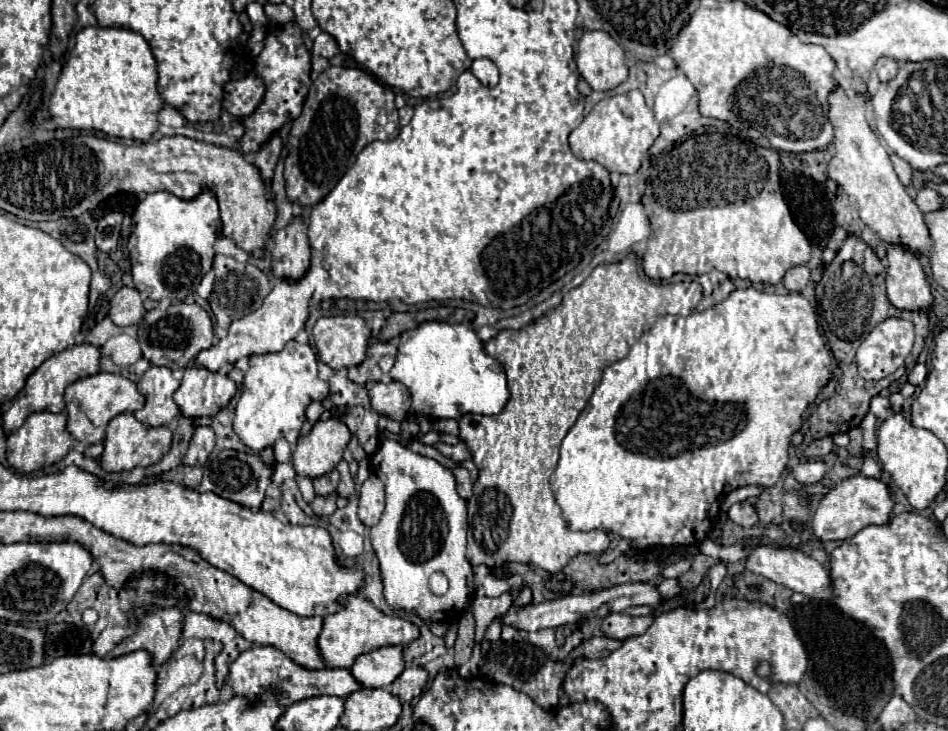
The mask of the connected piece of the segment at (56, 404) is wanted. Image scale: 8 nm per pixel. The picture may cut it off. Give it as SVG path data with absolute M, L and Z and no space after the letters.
M79 344L73 346L69 350L59 352L57 356L51 356L49 360L45 360L25 382L23 392L17 396L17 400L13 402L13 406L3 414L3 428L7 434L15 432L17 428L21 428L21 424L25 422L25 418L33 412L63 412L65 410L65 402L63 402L63 392L69 384L93 376L99 372L99 362L101 360L101 350L93 344Z

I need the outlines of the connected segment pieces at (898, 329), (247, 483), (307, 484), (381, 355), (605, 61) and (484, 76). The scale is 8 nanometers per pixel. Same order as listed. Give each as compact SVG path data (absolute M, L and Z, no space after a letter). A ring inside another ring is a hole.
M887 318L877 324L857 350L857 368L865 380L881 380L893 374L911 354L915 326L903 318Z
M225 450L221 452L213 462L205 466L203 480L197 488L197 492L213 492L221 498L227 498L231 502L237 502L247 508L261 508L265 500L265 490L269 488L273 478L273 466L265 464L259 454L245 454L237 450Z
M295 476L295 480L297 480L297 484L299 484L299 490L301 490L305 502L311 502L311 500L315 498L315 492L313 492L313 486L311 486L311 480L305 478L305 476Z
M375 342L369 346L365 362L349 368L347 376L351 382L361 386L365 386L367 382L381 382L387 378L395 356L397 356L397 346L393 342Z
M585 32L577 54L579 74L593 90L613 90L627 80L623 48L607 32Z
M481 58L481 60L473 60L473 66L471 66L471 72L477 76L477 80L487 86L487 88L493 88L497 86L499 82L499 70L497 66L487 60L487 58Z

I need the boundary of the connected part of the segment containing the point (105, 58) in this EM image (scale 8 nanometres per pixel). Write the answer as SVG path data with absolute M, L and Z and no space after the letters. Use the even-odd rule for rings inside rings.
M93 26L77 34L49 102L51 120L59 128L99 130L113 138L143 142L157 130L157 112L161 108L155 58L147 40L133 30Z

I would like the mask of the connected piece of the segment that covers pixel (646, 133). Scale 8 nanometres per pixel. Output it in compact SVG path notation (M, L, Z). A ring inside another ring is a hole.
M631 90L627 94L601 100L591 110L591 114L571 132L569 146L577 158L595 160L609 172L635 174L641 166L641 158L653 146L657 136L659 122L655 120L653 110L645 104L645 98L639 90Z

